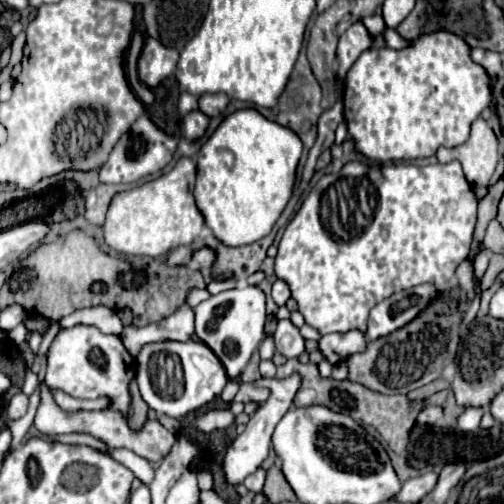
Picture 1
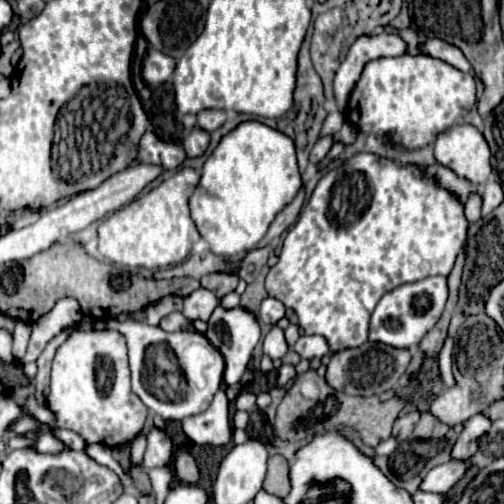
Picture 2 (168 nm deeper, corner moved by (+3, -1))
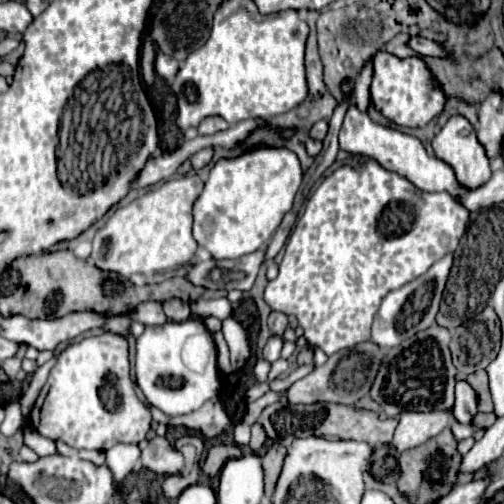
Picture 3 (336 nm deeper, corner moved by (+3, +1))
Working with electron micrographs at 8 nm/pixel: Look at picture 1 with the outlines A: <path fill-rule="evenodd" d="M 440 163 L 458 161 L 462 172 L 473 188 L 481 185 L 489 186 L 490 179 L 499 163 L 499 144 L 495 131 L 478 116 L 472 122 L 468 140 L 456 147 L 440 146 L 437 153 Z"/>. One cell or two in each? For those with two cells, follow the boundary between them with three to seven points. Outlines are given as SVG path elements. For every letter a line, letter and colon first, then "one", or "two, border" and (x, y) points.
A: one

